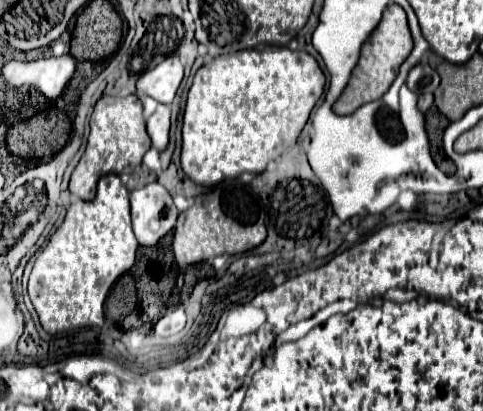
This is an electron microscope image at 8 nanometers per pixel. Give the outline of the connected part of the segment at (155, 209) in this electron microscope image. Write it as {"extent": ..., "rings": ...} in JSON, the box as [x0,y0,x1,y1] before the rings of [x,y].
{"extent":[131,183,177,247],"rings":[[[149,183],[143,189],[131,191],[133,231],[141,245],[151,247],[165,237],[177,221],[177,207],[171,195],[159,183]]]}

